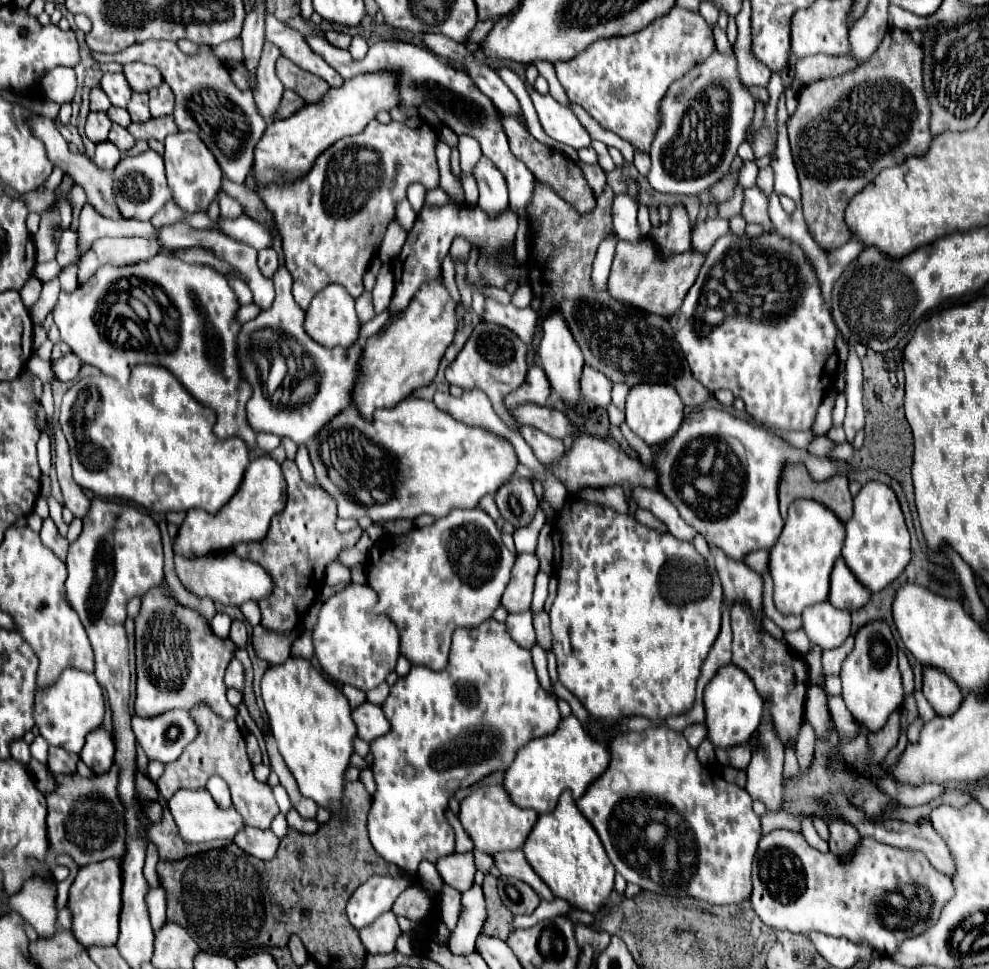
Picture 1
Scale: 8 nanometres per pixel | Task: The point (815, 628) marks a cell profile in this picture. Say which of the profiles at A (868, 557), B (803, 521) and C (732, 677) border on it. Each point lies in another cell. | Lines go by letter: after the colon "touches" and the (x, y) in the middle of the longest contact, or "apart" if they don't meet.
A: apart
B: touches (812, 606)
C: apart

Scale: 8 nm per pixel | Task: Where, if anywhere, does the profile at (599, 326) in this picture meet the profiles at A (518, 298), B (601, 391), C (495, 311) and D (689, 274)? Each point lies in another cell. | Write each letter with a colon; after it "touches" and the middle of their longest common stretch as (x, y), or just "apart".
A: touches (531, 294)
B: touches (601, 372)
C: touches (533, 333)
D: touches (635, 306)

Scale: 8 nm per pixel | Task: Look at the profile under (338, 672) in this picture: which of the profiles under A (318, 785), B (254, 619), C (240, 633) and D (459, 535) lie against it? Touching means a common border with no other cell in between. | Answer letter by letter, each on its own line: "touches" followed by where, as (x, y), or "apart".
A: touches (329, 679)
B: apart
C: apart
D: touches (386, 616)

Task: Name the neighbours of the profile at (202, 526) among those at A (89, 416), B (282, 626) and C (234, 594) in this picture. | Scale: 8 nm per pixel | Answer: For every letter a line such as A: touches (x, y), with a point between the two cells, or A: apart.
A: touches (228, 500)
B: touches (273, 515)
C: touches (202, 553)

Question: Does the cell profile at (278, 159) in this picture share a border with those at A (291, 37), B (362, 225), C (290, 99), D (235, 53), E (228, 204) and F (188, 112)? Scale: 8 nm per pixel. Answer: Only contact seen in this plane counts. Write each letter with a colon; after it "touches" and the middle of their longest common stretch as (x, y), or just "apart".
A: touches (339, 85)
B: touches (318, 156)
C: touches (291, 115)
D: apart
E: apart
F: touches (257, 145)

